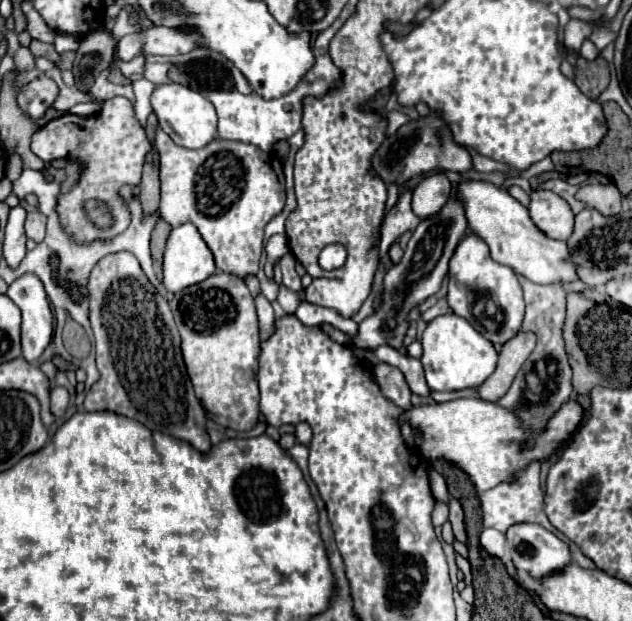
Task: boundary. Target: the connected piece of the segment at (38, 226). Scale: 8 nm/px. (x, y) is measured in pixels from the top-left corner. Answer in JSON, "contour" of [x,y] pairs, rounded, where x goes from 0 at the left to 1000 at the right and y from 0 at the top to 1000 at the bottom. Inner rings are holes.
{"contour":[[[52,338],[52,341],[43,345],[40,377],[43,377],[43,383],[52,383],[59,393],[68,386],[68,380],[71,380],[71,348],[62,338]]]}

